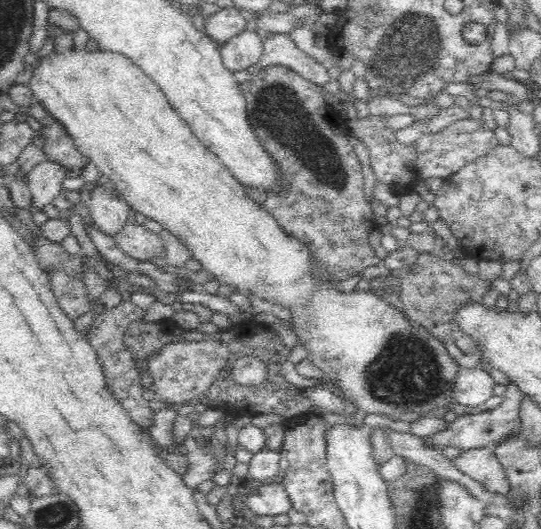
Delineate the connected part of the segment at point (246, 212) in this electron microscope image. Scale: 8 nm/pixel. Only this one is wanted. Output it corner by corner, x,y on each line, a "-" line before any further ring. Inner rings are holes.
72,46
70,50
62,50
62,52
56,52
56,50
50,52
50,54
40,54
38,50
32,50
31,48
24,54
24,70
30,70
32,74
28,76
27,87
32,93
32,98
35,102
40,103
42,108
46,110
46,113
54,120
58,121
68,136
74,141
75,148
82,152
92,162
94,166
97,166
99,174
108,176
114,184
116,189
121,193
121,196
128,202
128,206
133,207
138,212
154,218
156,222
159,222
163,228
167,228
170,232
177,235
182,239
192,251
193,258
198,260
203,266
203,269
208,270
214,275
214,278
220,282
235,286
237,292
245,294
246,296
252,292
256,296
262,297
263,300
268,300
272,304
279,304
283,307
287,307
292,312
292,318
288,321
293,324
294,329
299,336
299,340
305,344
306,350
309,352
309,359
312,363
323,370
326,373
325,379
328,382
333,382
336,387
344,393
346,399
351,400
349,404
351,409
357,409
362,411
365,415
369,413
375,415
383,415
388,419
394,419
395,414
399,413
418,413
420,417
426,417
432,415
435,409
440,407
446,407
449,403
454,403
452,397
452,384
455,373
457,372
457,362
449,355
449,352
440,343
440,340
432,336
430,332
426,331
422,327
414,324
402,311
402,309
394,302
390,300
384,300
376,296
370,291
356,291
353,290
350,293
337,293
332,283
318,283
312,279
310,270
312,265
308,263
308,249
304,247
302,242
297,241
296,238
284,233
278,223
274,222
272,215
268,216
268,212
260,206
256,206
254,201
248,200
242,185
236,182
237,179
232,178
233,174
226,169
215,156
213,152
206,150
202,142
198,142
198,138
192,134
190,127
186,126
178,114
174,114
170,110
170,105
164,96
164,93
158,89
158,86
152,82
150,77
147,77
143,73
143,70
138,68
137,64
134,64
133,60
130,60
125,54
121,52
114,52
113,50
104,50
99,46
96,48
76,48

